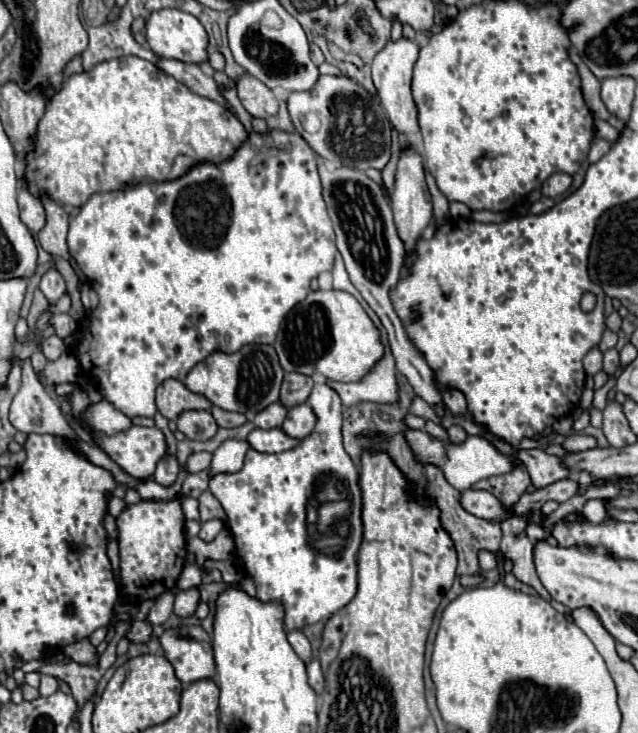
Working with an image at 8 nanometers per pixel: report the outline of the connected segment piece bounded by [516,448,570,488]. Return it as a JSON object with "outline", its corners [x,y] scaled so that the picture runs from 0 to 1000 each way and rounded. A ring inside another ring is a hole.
{"outline":[[[834,611],[834,614],[812,614],[809,622],[821,630],[834,660],[840,666],[853,666],[871,655],[884,655],[890,652],[890,641],[881,636],[881,628],[871,622],[856,619],[853,614]]]}

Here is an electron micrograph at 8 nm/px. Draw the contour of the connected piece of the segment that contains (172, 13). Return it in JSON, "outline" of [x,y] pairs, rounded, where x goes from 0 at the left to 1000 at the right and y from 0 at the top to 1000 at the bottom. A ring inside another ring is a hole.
{"outline":[[[248,14],[238,16],[235,25],[229,27],[229,55],[232,63],[241,74],[251,79],[273,79],[282,85],[298,85],[298,87],[317,87],[326,82],[323,63],[326,63],[326,46],[313,27],[307,27],[301,19],[282,16],[282,14]]]}

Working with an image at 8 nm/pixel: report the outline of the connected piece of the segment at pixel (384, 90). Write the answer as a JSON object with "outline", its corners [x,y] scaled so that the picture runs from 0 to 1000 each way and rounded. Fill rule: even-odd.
{"outline":[[[627,52],[624,57],[608,57],[599,71],[589,74],[586,87],[583,87],[583,109],[592,123],[596,142],[608,153],[608,161],[618,172],[621,180],[639,183],[655,177],[655,156],[652,156],[652,142],[646,136],[646,93],[655,82],[655,60],[636,52]]]}

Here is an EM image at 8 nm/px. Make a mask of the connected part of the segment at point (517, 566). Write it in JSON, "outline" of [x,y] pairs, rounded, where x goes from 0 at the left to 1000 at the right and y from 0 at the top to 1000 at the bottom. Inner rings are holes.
{"outline":[[[796,707],[787,712],[787,742],[784,753],[793,764],[803,767],[803,783],[818,794],[834,799],[850,816],[862,819],[862,810],[850,799],[850,794],[840,786],[837,764],[834,764],[834,748],[837,739],[824,731],[824,707]]]}

